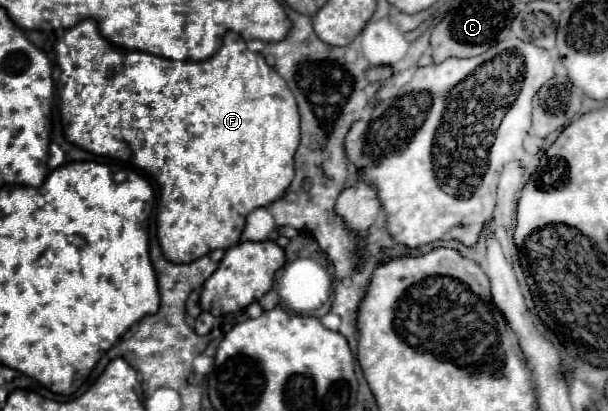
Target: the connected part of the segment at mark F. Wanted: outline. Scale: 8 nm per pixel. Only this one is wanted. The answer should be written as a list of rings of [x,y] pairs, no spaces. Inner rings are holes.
[[[87,19],[65,31],[65,35],[57,40],[55,55],[57,55],[57,65],[61,71],[61,77],[55,86],[57,86],[56,93],[61,97],[61,121],[63,121],[63,131],[65,131],[67,141],[71,141],[73,145],[93,155],[105,155],[105,157],[127,161],[135,165],[137,169],[145,171],[151,179],[155,179],[155,183],[159,185],[157,237],[159,237],[159,245],[163,249],[165,259],[169,259],[171,263],[191,263],[203,255],[209,255],[215,249],[227,249],[235,241],[239,243],[241,233],[245,229],[247,215],[259,207],[267,207],[273,201],[281,199],[289,183],[293,181],[293,175],[295,175],[293,157],[299,147],[299,113],[297,113],[295,97],[287,89],[287,83],[283,81],[283,77],[279,77],[279,73],[265,63],[261,53],[249,51],[245,41],[237,37],[237,33],[227,31],[223,37],[221,49],[205,61],[189,61],[189,59],[173,61],[173,59],[157,57],[143,51],[117,51],[107,39],[99,35],[95,21]],[[109,69],[115,69],[113,77],[109,77]]]

